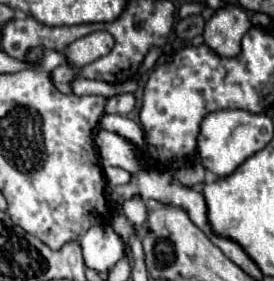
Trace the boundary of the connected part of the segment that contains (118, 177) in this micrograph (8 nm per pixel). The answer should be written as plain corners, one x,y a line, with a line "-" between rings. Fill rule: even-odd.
104,167
104,175
106,175
106,181
112,183
112,185
124,185
124,183
130,183
130,173
120,169
120,167

